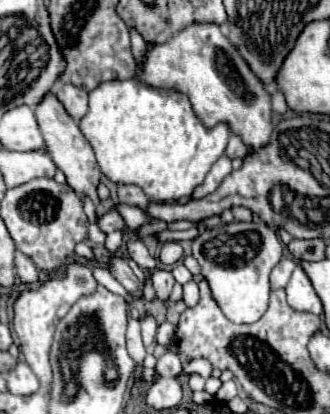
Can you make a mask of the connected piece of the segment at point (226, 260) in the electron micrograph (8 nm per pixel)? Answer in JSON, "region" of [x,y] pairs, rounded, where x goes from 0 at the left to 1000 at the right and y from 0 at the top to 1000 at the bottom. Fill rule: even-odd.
{"region":[[[797,534],[706,539],[615,558],[585,577],[585,621],[603,630],[609,664],[627,674],[658,737],[706,780],[767,780],[809,751],[815,659],[852,630],[858,592]],[[670,568],[694,568],[700,577],[664,582]]]}

